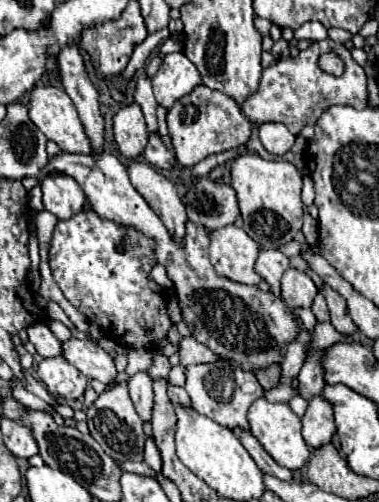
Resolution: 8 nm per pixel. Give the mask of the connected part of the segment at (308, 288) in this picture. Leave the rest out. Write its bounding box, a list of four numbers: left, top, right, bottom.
[282,267,318,307]

